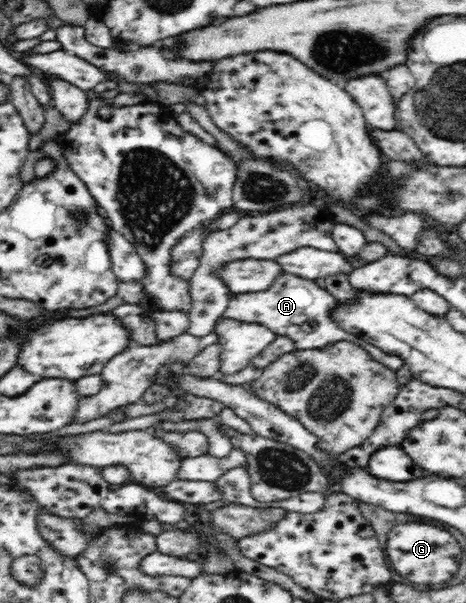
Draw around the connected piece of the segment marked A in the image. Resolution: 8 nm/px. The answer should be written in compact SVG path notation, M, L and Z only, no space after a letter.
M283 273L275 278L271 288L261 292L251 292L245 294L234 294L227 306L227 310L222 314L224 318L238 320L239 322L255 322L262 324L276 332L278 336L290 338L297 350L307 350L323 348L331 343L340 340L347 340L359 344L367 349L373 359L381 364L393 369L401 368L405 361L393 353L389 354L367 342L357 334L349 333L335 321L331 319L331 312L337 309L338 302L335 295L321 288L315 281L307 280L289 273Z

